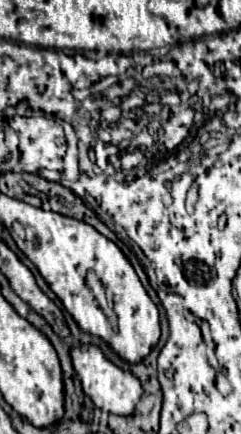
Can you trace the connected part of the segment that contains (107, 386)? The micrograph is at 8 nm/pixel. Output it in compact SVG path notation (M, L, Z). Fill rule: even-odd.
M86 347L86 353L82 353L82 349L72 349L70 357L72 357L74 369L76 369L76 377L80 379L82 391L94 401L94 405L98 409L114 413L114 415L134 413L134 407L142 395L140 381L134 375L130 375L130 373L122 371L120 367L116 367L114 363L110 363L98 347Z

